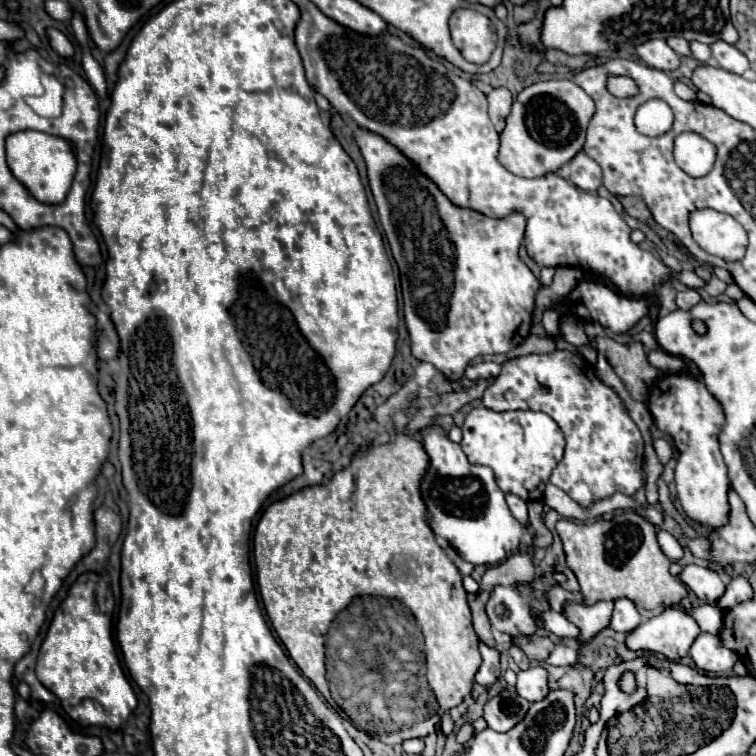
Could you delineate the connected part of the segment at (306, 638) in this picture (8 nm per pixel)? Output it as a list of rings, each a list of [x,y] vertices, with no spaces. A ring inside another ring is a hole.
[[[398,434],[392,444],[362,450],[360,458],[338,472],[328,486],[310,486],[270,504],[262,522],[258,522],[254,532],[254,562],[266,614],[290,658],[328,702],[332,702],[332,696],[324,676],[324,634],[334,616],[352,604],[356,596],[384,596],[408,606],[424,636],[426,678],[438,700],[437,715],[442,716],[448,708],[458,706],[464,696],[472,692],[474,674],[482,664],[478,636],[472,628],[462,578],[444,550],[436,544],[428,522],[424,522],[424,502],[418,484],[426,468],[428,454],[420,448],[420,442],[406,434]]]

